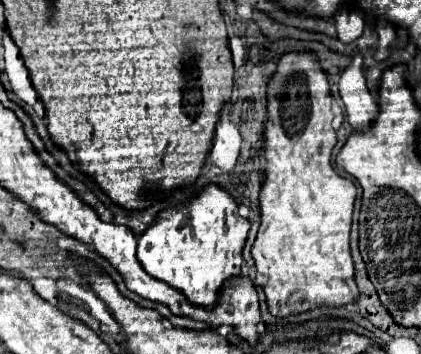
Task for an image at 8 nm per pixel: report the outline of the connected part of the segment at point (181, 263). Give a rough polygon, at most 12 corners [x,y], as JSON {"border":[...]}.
{"border":[[212,183],[138,237],[150,277],[198,307],[242,275],[250,221]]}

